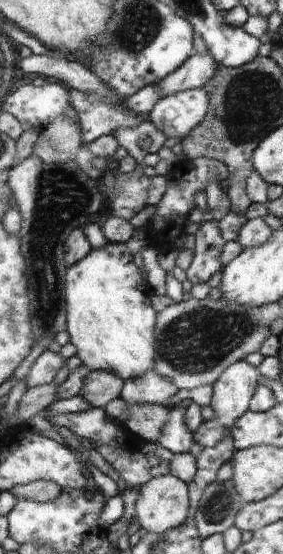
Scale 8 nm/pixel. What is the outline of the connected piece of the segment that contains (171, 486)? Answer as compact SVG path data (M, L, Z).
M171 474L158 475L140 487L135 517L140 528L165 533L182 526L188 518L188 487Z

